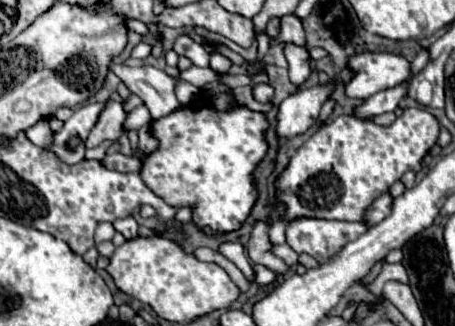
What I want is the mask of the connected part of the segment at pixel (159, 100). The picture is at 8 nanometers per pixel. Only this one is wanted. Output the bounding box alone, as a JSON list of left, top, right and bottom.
[109,64,183,118]

